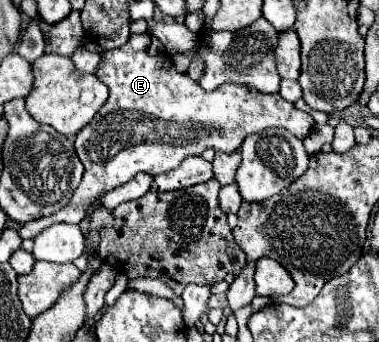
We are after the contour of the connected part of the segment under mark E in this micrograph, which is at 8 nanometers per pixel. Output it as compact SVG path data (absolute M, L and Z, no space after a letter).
M149 32L143 34L131 34L129 42L117 50L103 52L103 62L97 72L97 78L103 80L109 86L109 98L103 104L103 108L93 116L93 120L83 126L75 136L75 150L79 160L85 166L85 174L77 190L73 192L73 198L69 204L65 204L59 212L37 218L33 222L27 222L19 228L21 238L35 238L41 230L65 222L65 224L79 224L87 210L109 190L123 186L129 182L137 172L147 172L151 176L163 174L167 170L173 170L181 164L185 156L199 156L207 148L215 148L221 152L235 152L243 144L243 140L249 134L257 134L265 128L285 128L293 132L297 138L305 140L315 126L313 118L307 112L297 110L291 102L281 98L281 94L261 94L257 90L249 90L241 84L223 84L213 92L205 92L199 82L191 80L187 74L181 74L175 70L173 58L167 52L149 54Z

